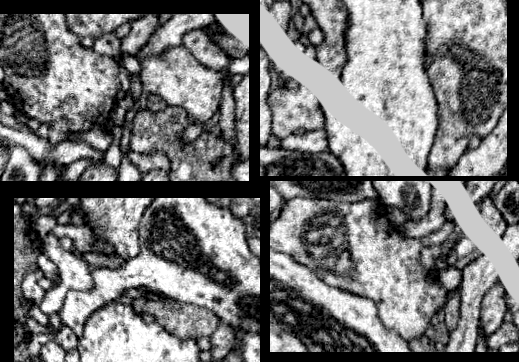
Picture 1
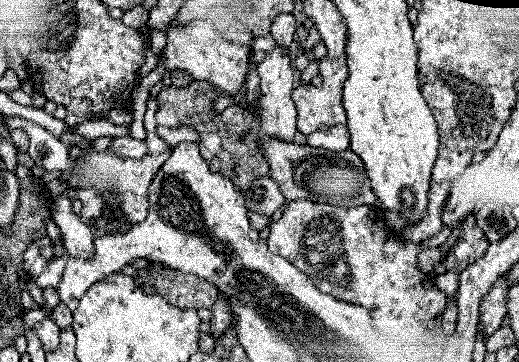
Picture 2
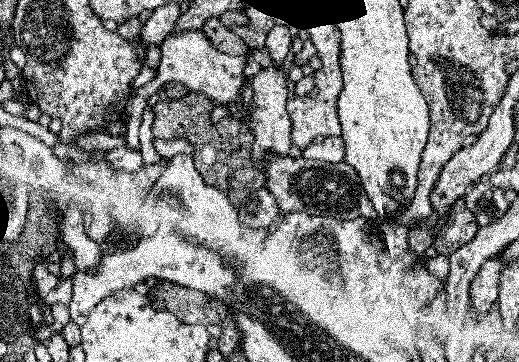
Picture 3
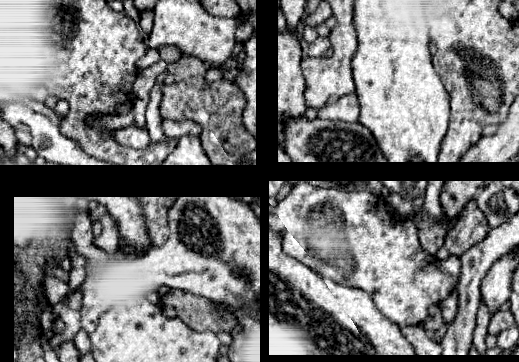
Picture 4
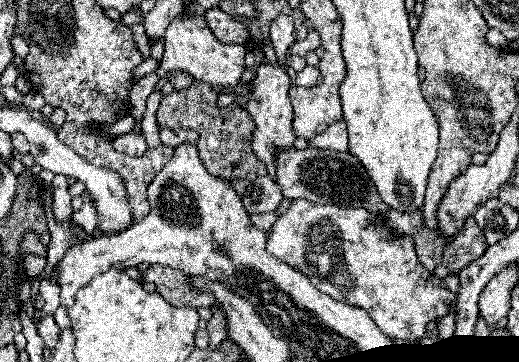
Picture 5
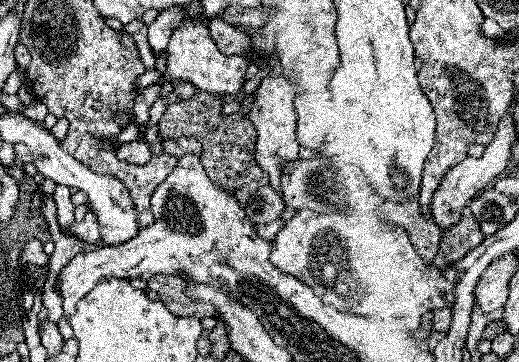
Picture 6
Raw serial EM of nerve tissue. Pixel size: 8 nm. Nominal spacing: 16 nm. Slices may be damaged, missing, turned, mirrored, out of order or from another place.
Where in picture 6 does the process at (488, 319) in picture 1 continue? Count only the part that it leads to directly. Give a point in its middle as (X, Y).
(492, 294)

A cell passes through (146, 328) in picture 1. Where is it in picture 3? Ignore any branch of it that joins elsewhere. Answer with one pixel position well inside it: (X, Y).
(139, 358)

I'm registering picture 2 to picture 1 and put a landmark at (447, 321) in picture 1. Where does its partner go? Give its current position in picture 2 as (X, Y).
(445, 326)

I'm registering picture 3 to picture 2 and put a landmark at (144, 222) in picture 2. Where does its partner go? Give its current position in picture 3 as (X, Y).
(154, 237)

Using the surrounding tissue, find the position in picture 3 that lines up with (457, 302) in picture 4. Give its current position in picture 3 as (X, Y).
(444, 306)

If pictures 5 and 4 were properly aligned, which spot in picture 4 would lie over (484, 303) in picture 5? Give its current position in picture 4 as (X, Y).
(486, 286)

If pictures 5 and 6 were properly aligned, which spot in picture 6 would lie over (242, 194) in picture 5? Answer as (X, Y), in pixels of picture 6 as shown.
(245, 204)

